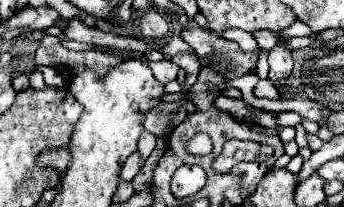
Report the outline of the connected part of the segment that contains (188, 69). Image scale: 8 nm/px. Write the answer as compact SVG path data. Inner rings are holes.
M181 53L181 55L175 55L175 57L169 57L173 63L177 63L183 71L185 71L185 89L183 89L183 99L187 101L189 99L189 91L191 91L191 85L197 81L197 75L199 75L199 69L201 69L201 63L197 59L197 55L187 55L187 53Z

